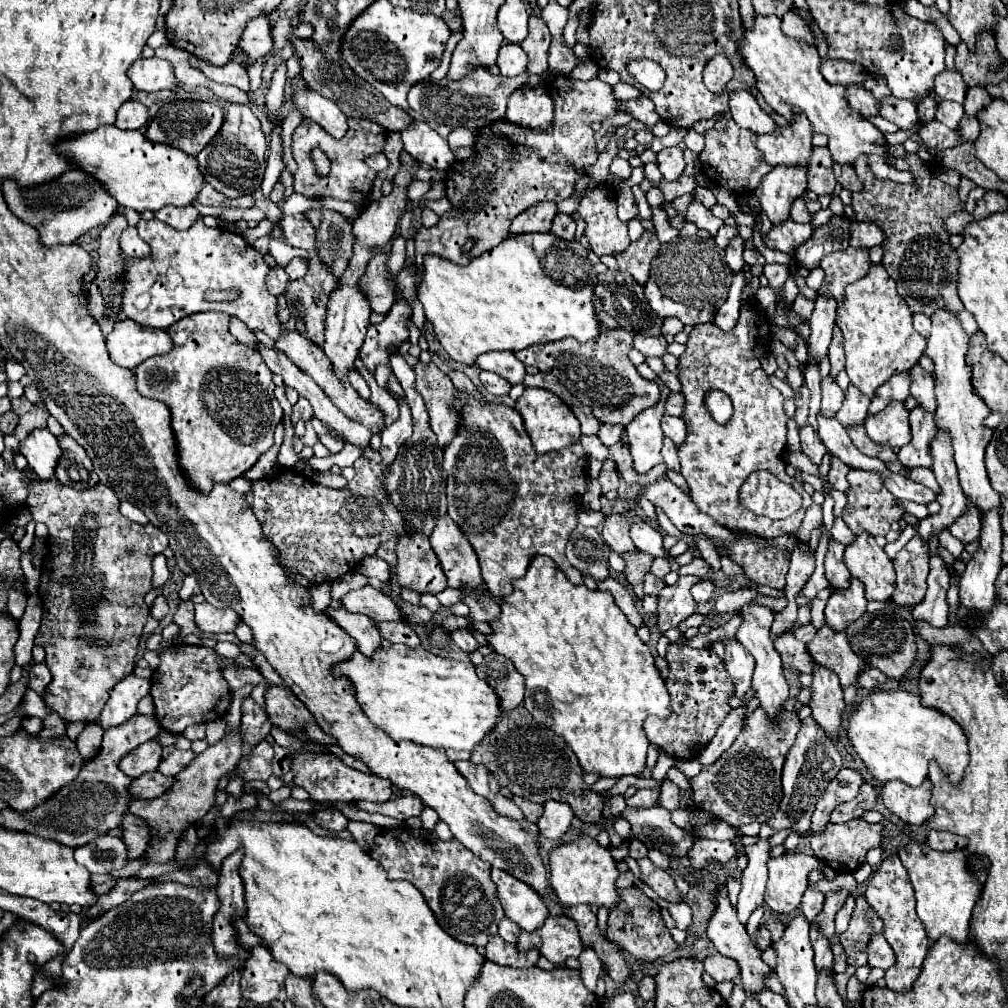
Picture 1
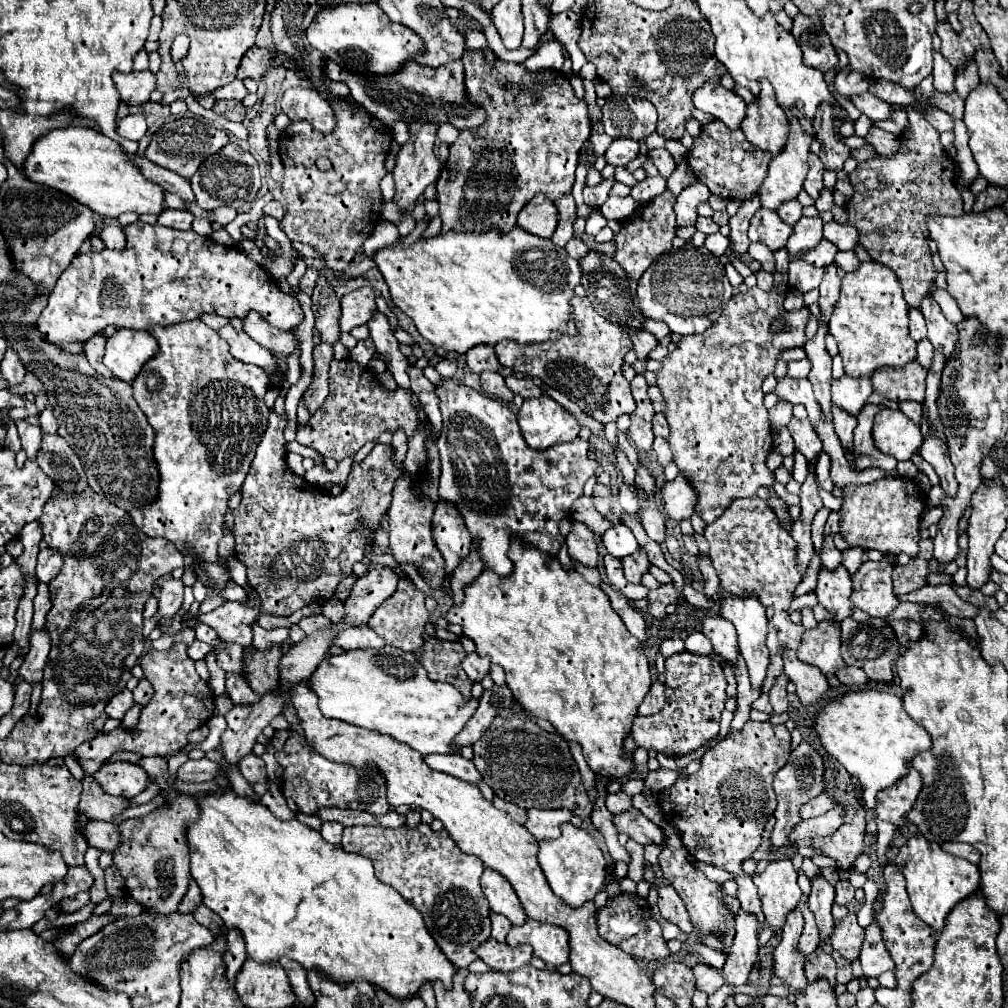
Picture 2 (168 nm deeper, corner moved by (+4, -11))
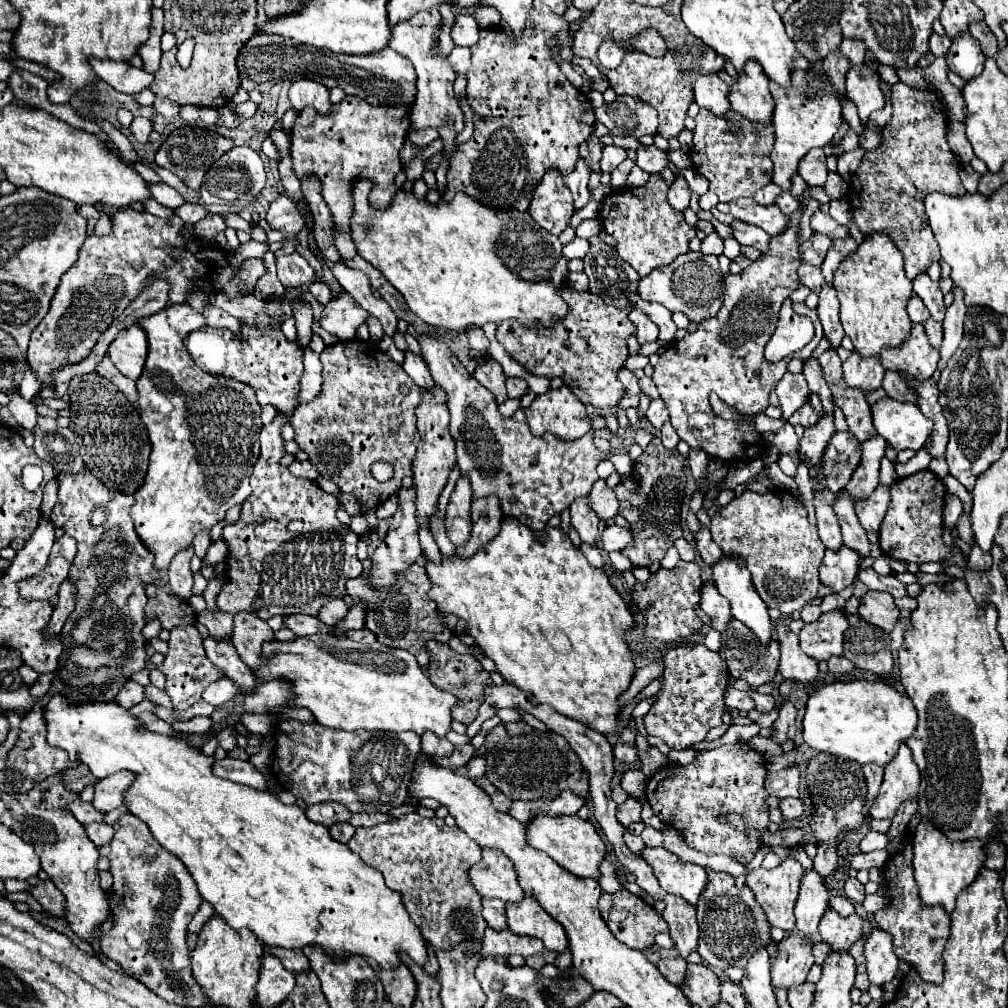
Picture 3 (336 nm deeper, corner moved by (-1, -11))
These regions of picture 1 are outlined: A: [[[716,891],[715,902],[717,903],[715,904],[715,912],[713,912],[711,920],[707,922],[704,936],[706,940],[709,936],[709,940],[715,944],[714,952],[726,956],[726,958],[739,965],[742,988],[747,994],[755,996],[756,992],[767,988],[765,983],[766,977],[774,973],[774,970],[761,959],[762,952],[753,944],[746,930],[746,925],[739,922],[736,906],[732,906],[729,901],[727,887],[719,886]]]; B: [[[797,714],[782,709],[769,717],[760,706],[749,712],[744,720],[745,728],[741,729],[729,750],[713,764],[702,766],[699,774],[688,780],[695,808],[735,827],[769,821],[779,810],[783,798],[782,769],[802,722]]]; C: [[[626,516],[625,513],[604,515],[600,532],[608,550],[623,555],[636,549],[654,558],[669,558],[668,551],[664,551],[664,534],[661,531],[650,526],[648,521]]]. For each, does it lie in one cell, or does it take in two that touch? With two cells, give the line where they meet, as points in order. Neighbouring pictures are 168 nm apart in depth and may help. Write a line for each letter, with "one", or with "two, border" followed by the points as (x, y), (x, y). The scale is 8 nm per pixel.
A: one
B: one
C: two, border (631, 519), (628, 523), (628, 535), (636, 548)

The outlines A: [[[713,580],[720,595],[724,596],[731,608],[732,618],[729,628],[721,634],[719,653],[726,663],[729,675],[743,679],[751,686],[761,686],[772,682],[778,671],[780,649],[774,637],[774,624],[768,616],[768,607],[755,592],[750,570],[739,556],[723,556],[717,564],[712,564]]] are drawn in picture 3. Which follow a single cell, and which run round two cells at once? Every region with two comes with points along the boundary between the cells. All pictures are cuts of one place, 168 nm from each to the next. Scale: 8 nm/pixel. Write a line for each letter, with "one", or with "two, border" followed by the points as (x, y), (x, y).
A: two, border (732, 618), (737, 618), (762, 644), (767, 644), (774, 637)

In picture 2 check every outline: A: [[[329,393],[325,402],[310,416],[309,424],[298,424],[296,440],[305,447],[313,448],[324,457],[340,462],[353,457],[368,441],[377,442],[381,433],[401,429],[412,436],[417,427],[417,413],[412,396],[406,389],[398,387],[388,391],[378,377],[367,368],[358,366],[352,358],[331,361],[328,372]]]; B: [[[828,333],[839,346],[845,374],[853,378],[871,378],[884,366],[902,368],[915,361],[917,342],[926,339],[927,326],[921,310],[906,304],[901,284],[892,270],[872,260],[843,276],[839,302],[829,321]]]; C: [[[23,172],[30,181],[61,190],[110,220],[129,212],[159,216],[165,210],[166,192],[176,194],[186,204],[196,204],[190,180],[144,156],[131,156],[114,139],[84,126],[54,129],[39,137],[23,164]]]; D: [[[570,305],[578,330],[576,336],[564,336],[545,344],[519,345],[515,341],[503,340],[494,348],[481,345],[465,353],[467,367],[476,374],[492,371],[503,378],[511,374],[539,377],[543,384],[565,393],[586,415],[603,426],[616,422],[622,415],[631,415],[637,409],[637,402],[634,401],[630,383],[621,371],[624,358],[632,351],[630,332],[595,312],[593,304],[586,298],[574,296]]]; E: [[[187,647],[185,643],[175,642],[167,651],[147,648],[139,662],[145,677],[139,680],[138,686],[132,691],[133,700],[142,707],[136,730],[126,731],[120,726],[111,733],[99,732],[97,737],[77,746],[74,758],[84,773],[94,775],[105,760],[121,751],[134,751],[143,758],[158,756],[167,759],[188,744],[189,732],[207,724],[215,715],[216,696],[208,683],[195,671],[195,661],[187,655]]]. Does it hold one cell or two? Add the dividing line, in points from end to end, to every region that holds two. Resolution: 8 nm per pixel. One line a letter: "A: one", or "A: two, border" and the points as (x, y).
A: one
B: two, border (910, 308), (907, 314), (907, 328), (909, 335), (916, 342)
C: two, border (132, 156), (131, 159), (140, 167), (141, 172), (150, 180), (156, 182), (165, 192)
D: two, border (494, 348), (493, 350), (499, 363), (512, 373)
E: two, border (144, 677), (154, 691), (142, 709)

